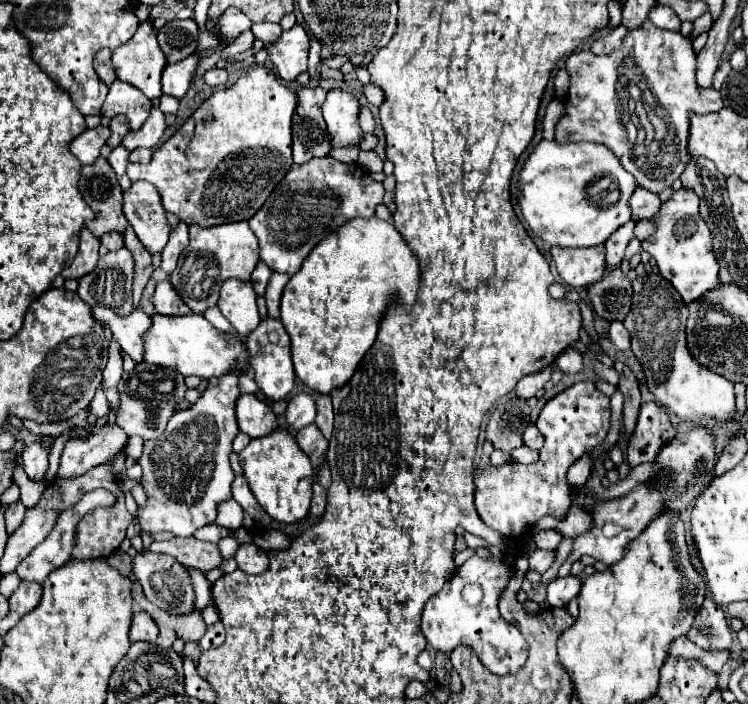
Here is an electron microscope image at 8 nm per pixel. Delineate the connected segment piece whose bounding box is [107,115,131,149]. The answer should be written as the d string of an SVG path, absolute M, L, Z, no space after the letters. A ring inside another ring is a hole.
M119 115L119 117L113 117L111 119L111 137L107 141L107 145L111 149L115 149L117 145L121 145L121 137L125 137L125 133L129 133L129 121L125 115Z

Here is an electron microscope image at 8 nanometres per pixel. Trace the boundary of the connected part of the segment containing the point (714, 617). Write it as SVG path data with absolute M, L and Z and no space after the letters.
M705 597L695 621L687 633L687 639L701 649L723 651L731 649L731 629L727 625L723 609L709 597Z

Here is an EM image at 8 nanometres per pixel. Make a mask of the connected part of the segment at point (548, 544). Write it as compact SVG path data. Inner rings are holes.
M543 529L543 531L535 533L535 537L533 537L533 541L539 549L557 549L561 539L563 539L563 535L555 529Z

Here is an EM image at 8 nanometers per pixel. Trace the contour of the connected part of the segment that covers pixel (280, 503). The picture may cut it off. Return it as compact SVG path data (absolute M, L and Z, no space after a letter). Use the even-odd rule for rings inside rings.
M275 429L265 437L251 439L251 443L239 453L239 461L251 493L271 519L279 523L297 523L309 513L313 467L287 429Z

